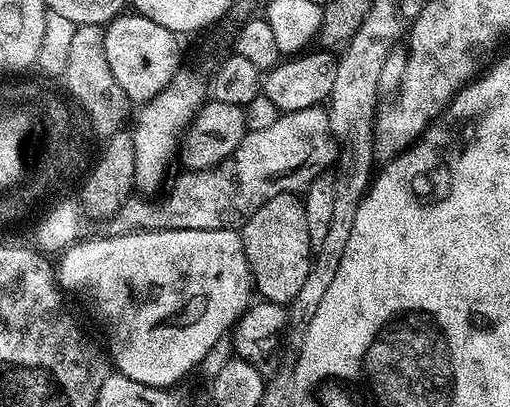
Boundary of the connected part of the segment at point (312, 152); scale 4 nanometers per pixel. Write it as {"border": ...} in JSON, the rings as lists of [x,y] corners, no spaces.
{"border":[[[325,105],[282,112],[268,128],[247,132],[238,147],[230,153],[230,157],[211,170],[182,172],[174,183],[169,183],[170,191],[168,186],[161,195],[162,202],[147,200],[142,196],[127,198],[115,214],[101,223],[101,233],[111,238],[140,230],[238,230],[254,215],[256,208],[260,208],[272,196],[301,191],[309,186],[316,175],[327,173],[328,168],[333,167],[337,160],[338,141],[330,130],[330,115]]]}

